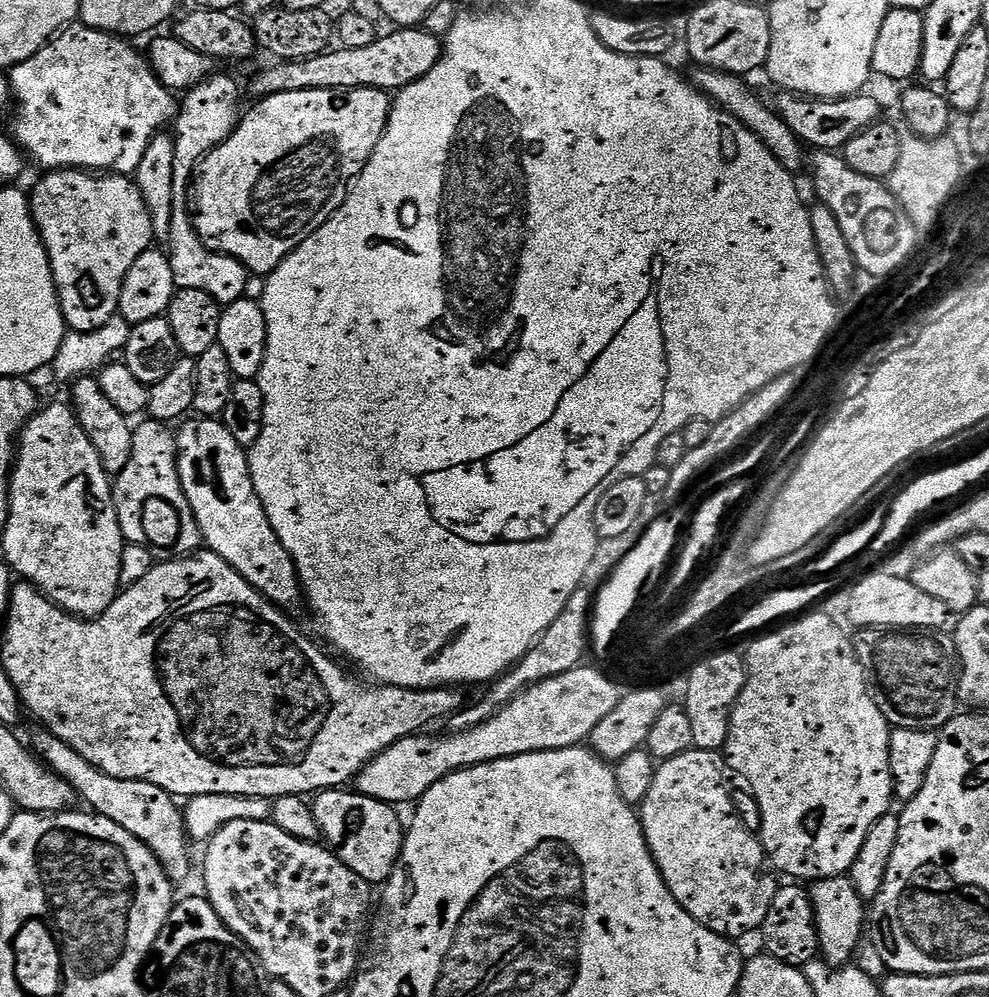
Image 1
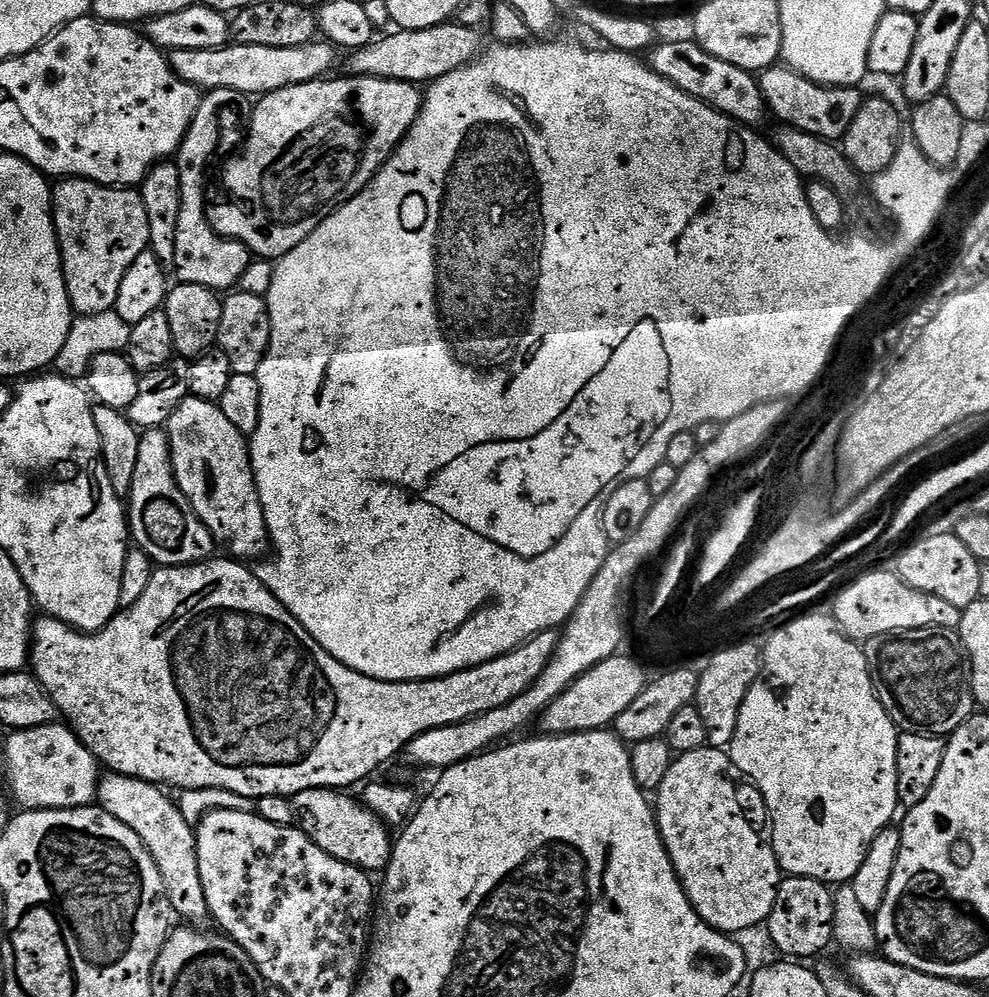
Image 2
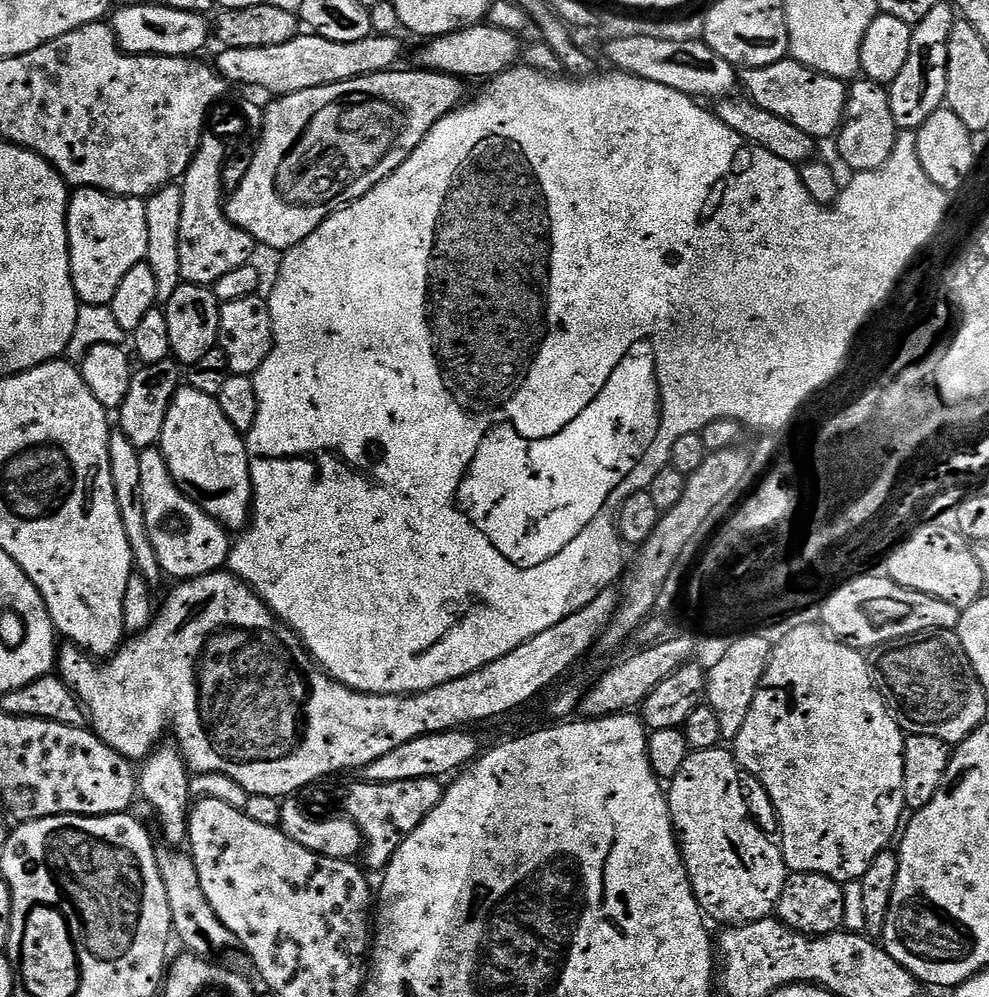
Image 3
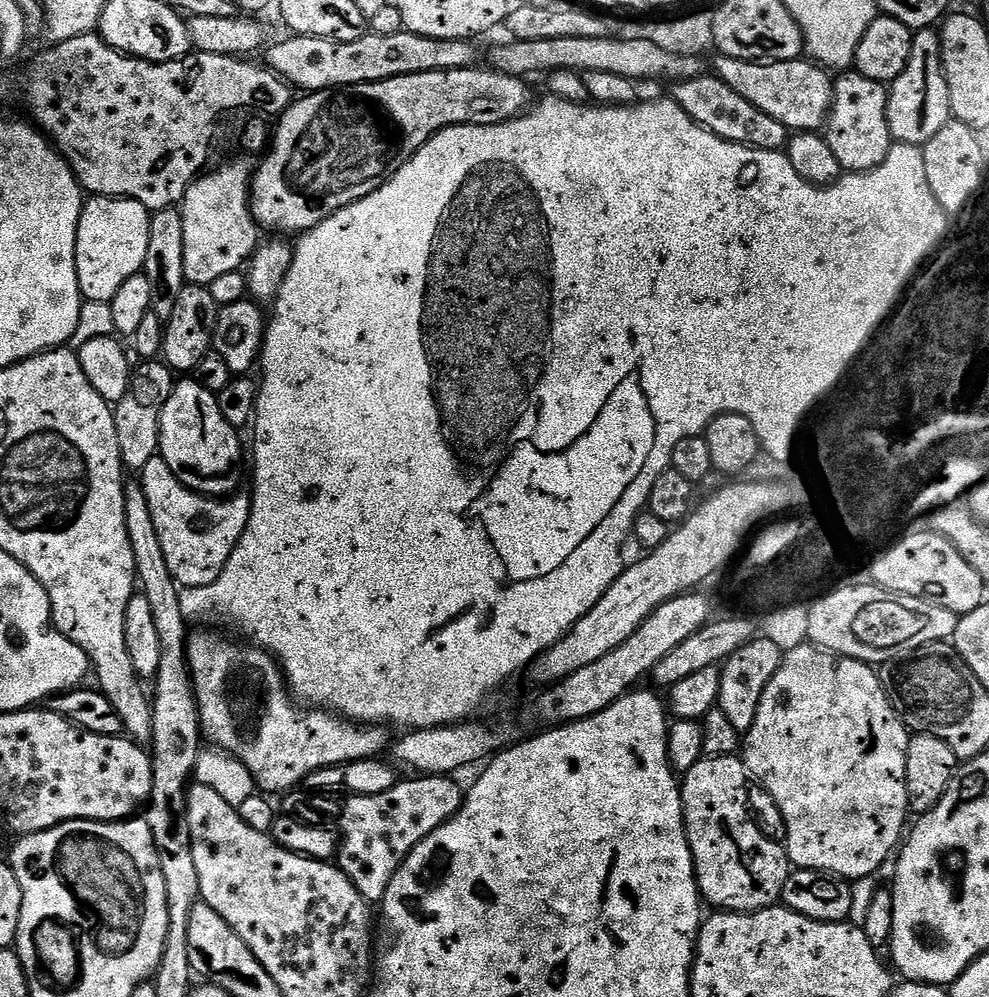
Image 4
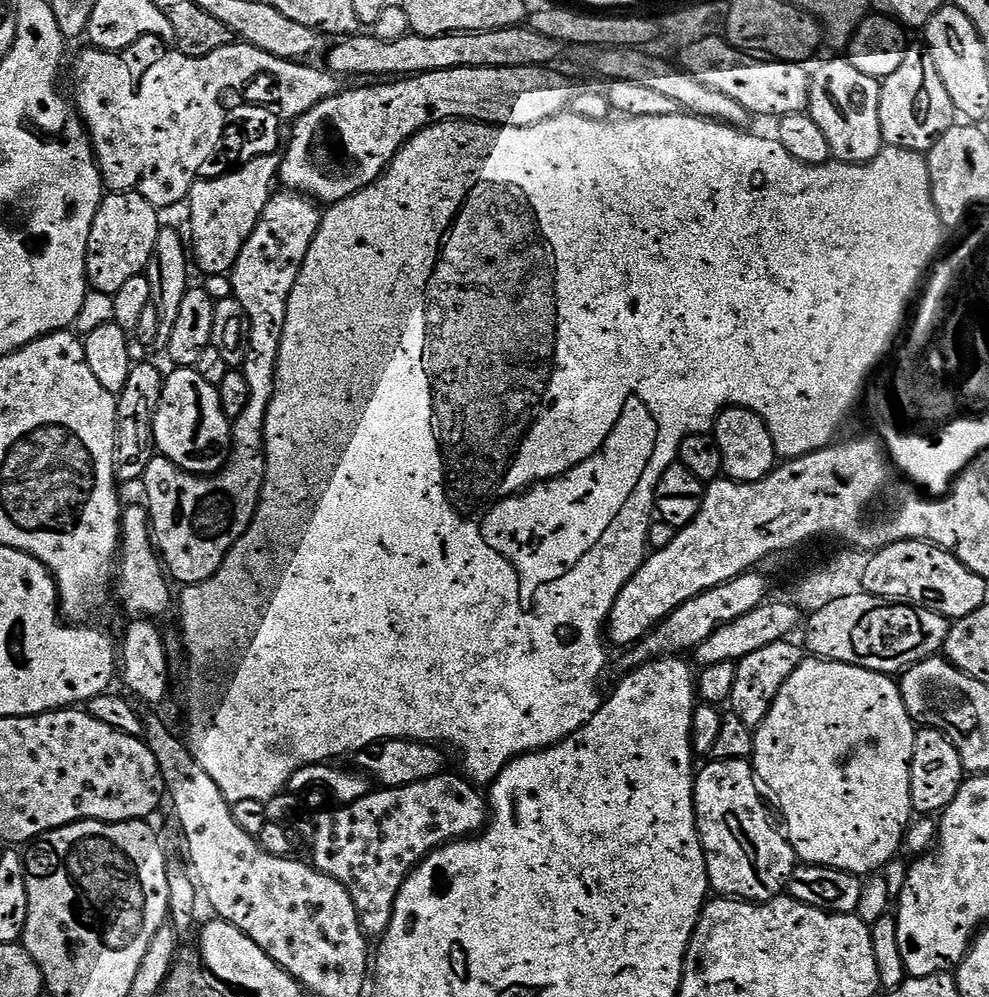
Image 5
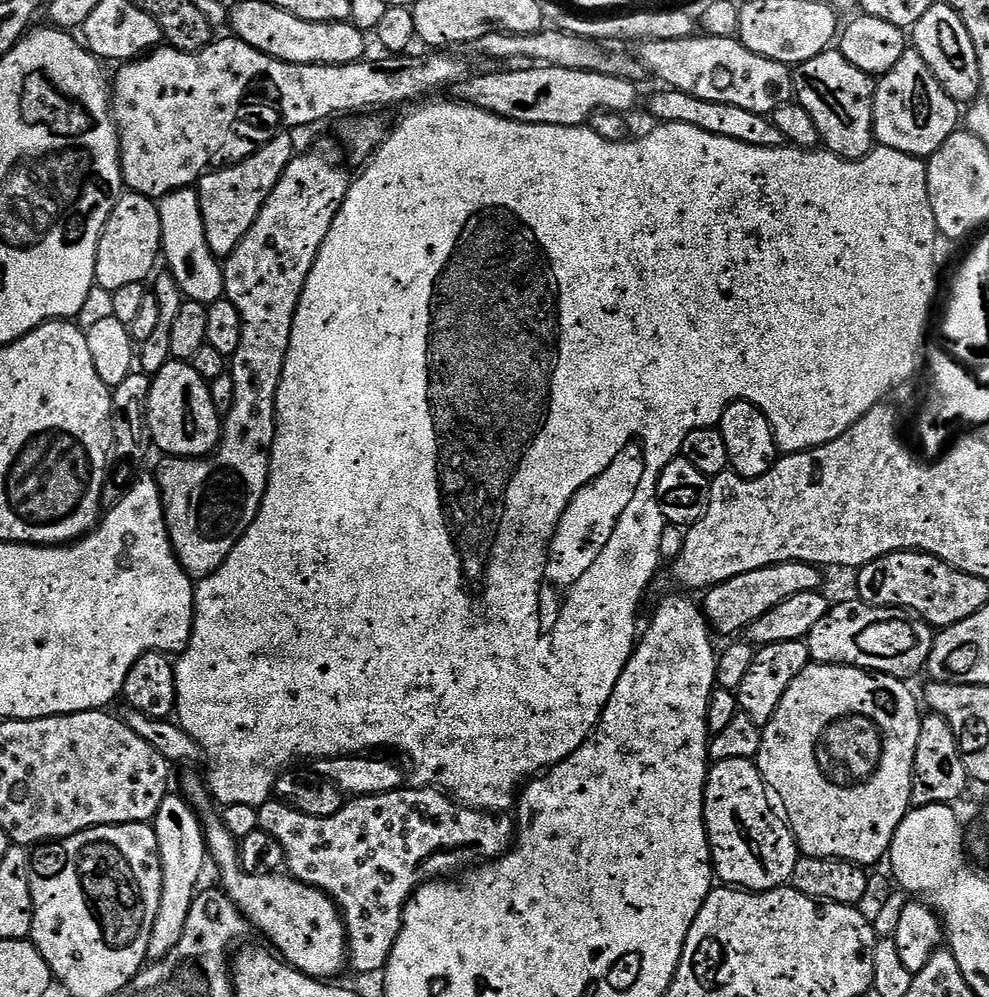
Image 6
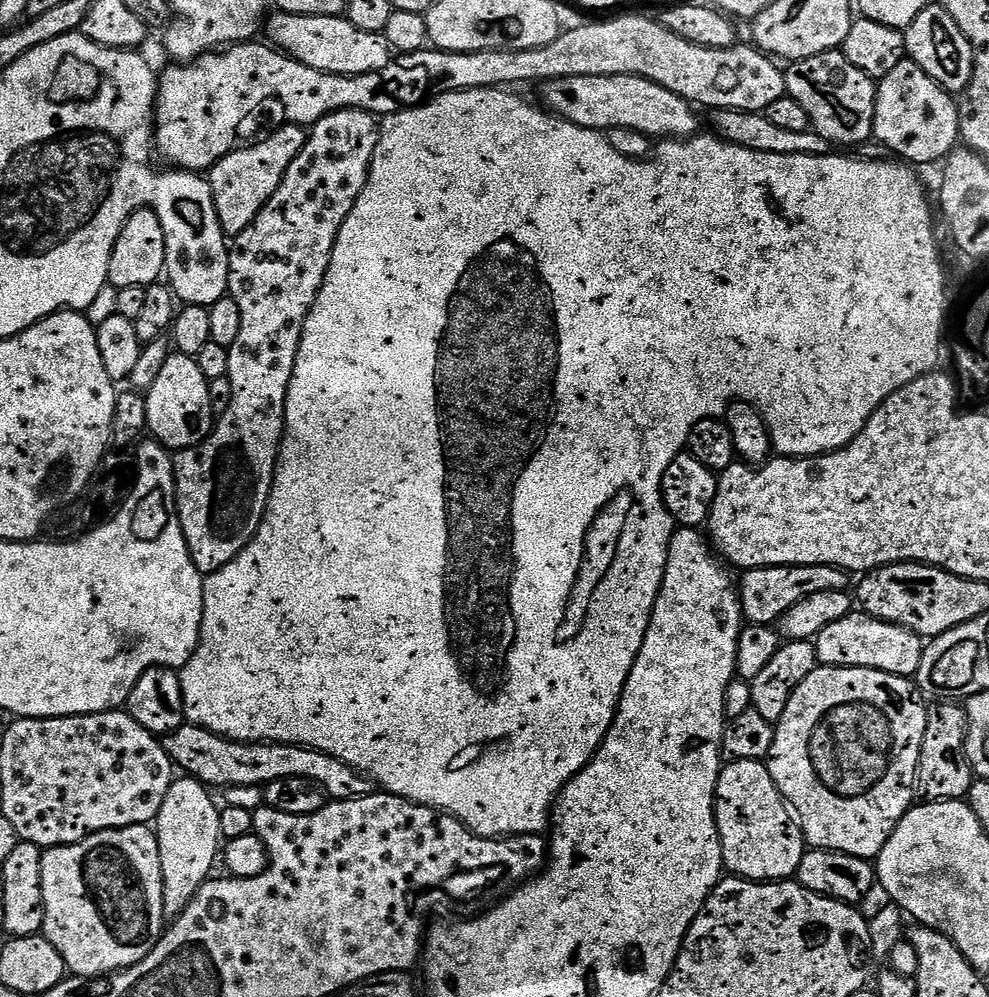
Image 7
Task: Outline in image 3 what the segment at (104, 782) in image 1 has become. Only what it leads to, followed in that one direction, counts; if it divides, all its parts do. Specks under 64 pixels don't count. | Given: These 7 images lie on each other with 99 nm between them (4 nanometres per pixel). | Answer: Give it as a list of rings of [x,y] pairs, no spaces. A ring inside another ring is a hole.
[[[180,850],[157,851],[156,861],[162,874],[162,882],[166,886],[166,898],[170,902],[172,930],[175,939],[184,943],[183,951],[203,960],[223,964],[237,970],[243,969],[246,956],[238,947],[234,934],[222,926],[218,914],[214,914],[214,906],[206,902],[206,894],[202,894],[202,882],[198,882],[198,870],[194,866],[191,855],[184,856]]]

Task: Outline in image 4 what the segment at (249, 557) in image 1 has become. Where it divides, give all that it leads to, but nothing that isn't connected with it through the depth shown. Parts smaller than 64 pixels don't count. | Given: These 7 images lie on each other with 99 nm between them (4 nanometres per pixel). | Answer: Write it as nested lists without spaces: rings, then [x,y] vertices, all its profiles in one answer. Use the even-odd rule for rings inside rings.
[[[184,378],[175,385],[162,410],[160,419],[160,450],[159,456],[166,466],[174,470],[174,474],[190,490],[200,492],[213,498],[227,498],[237,491],[240,484],[240,467],[246,464],[246,448],[240,445],[241,433],[222,418],[222,410],[218,410],[216,393],[203,388],[195,378]]]

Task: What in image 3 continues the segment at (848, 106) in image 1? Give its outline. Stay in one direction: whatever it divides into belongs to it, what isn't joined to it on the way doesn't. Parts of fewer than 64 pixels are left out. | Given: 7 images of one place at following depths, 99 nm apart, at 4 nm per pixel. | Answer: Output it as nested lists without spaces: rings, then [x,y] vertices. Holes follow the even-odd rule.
[[[785,58],[774,62],[770,66],[761,68],[750,68],[743,73],[742,88],[745,88],[747,95],[762,110],[770,110],[770,114],[778,114],[778,118],[786,118],[786,122],[798,126],[798,130],[806,130],[812,139],[817,142],[823,142],[824,139],[835,137],[840,131],[840,125],[844,122],[844,111],[848,105],[849,85],[843,80],[827,76],[821,72],[816,72],[812,68],[799,64],[797,60]]]

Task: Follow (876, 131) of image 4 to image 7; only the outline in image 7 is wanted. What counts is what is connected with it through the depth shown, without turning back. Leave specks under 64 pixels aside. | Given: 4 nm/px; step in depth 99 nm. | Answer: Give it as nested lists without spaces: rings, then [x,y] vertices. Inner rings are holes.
[[[843,51],[814,54],[814,58],[793,60],[784,72],[787,95],[802,105],[810,114],[811,131],[816,132],[829,145],[841,144],[841,149],[863,146],[873,139],[876,127],[877,81],[866,75],[854,62],[845,58]]]

